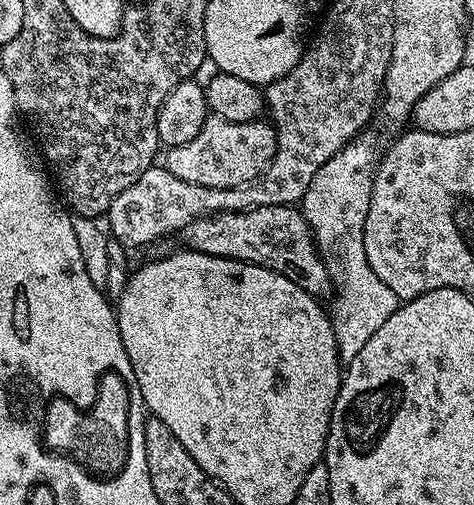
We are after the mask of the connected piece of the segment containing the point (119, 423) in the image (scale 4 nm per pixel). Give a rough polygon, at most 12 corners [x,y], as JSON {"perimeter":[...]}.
{"perimeter":[[106,376],[107,431],[79,432],[92,407],[51,391],[39,451],[91,483],[131,467],[129,389]]}

